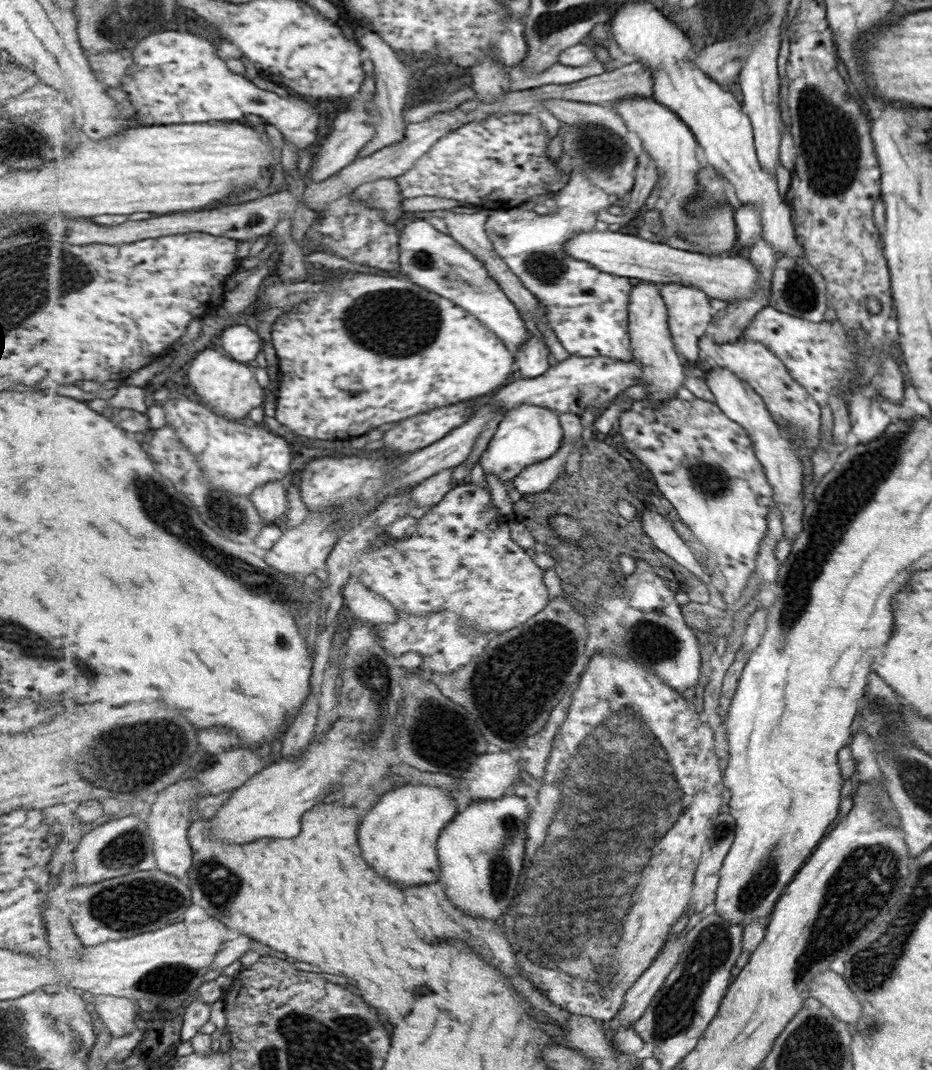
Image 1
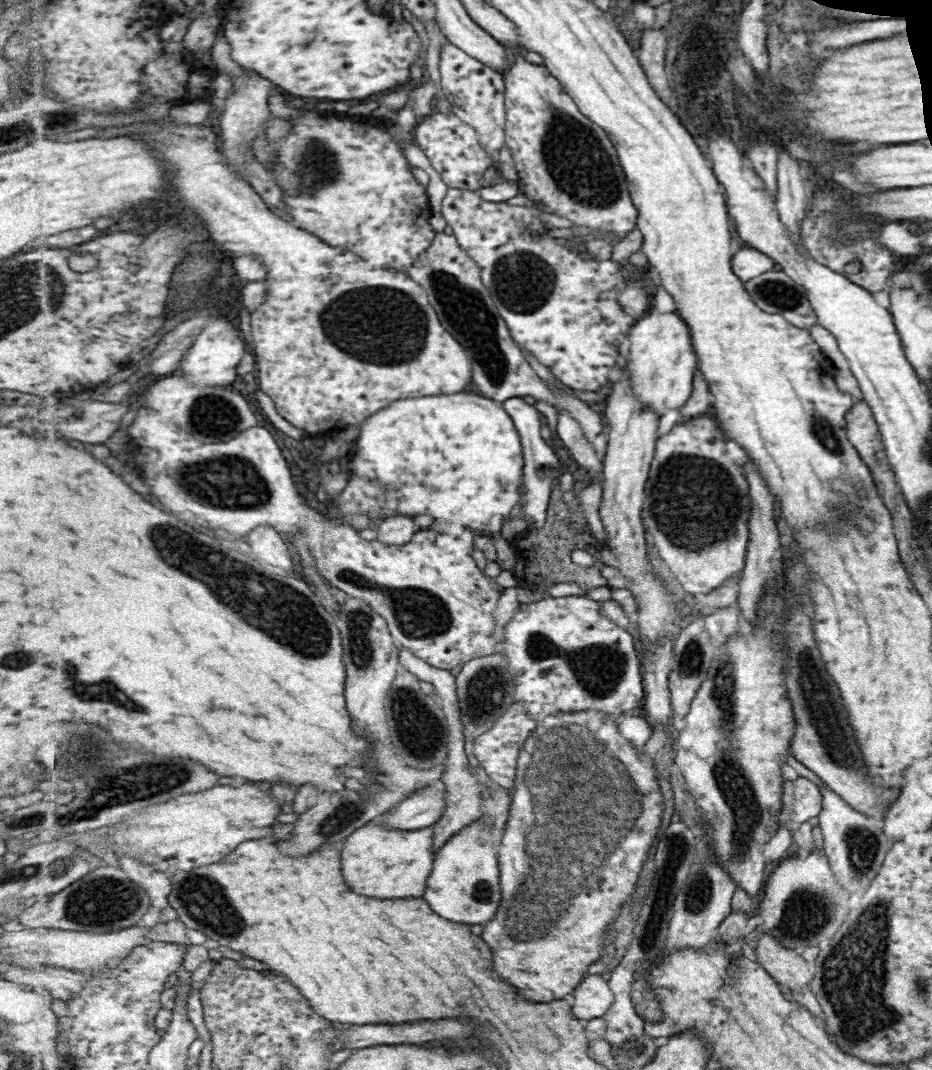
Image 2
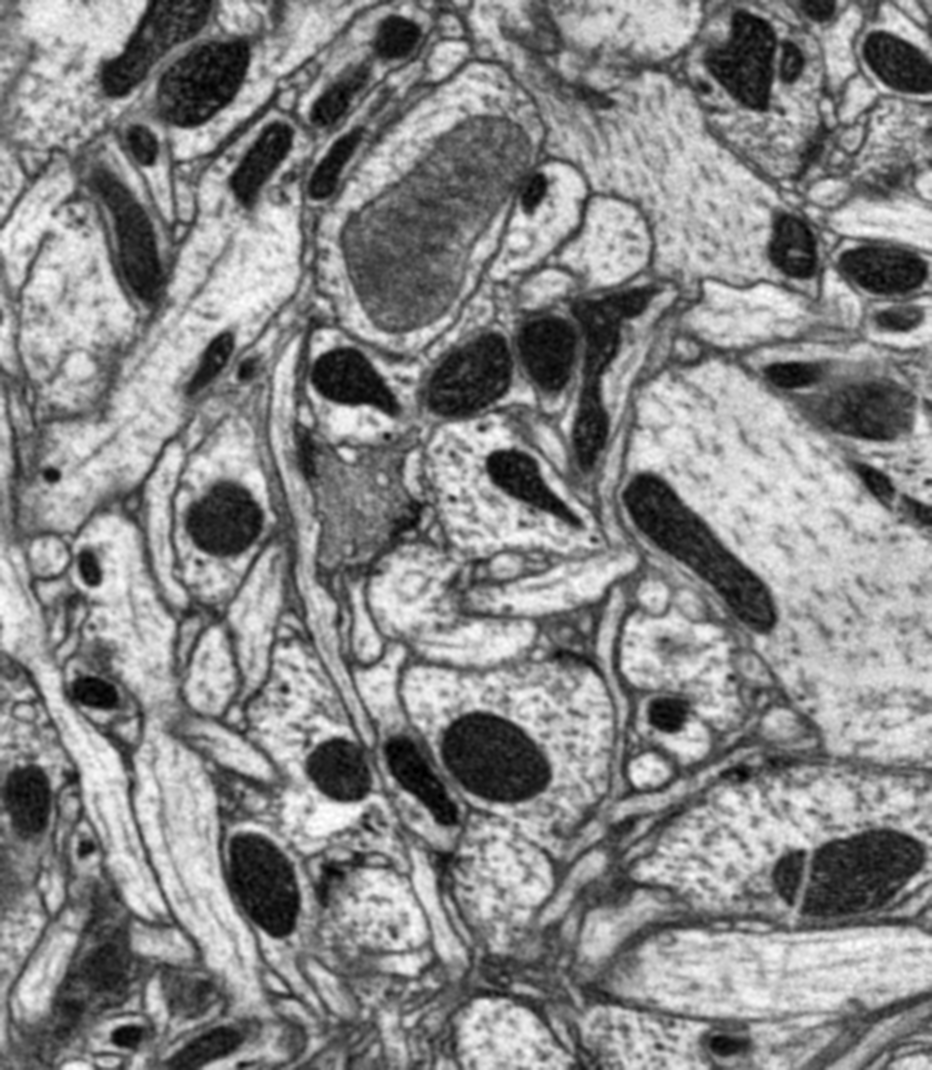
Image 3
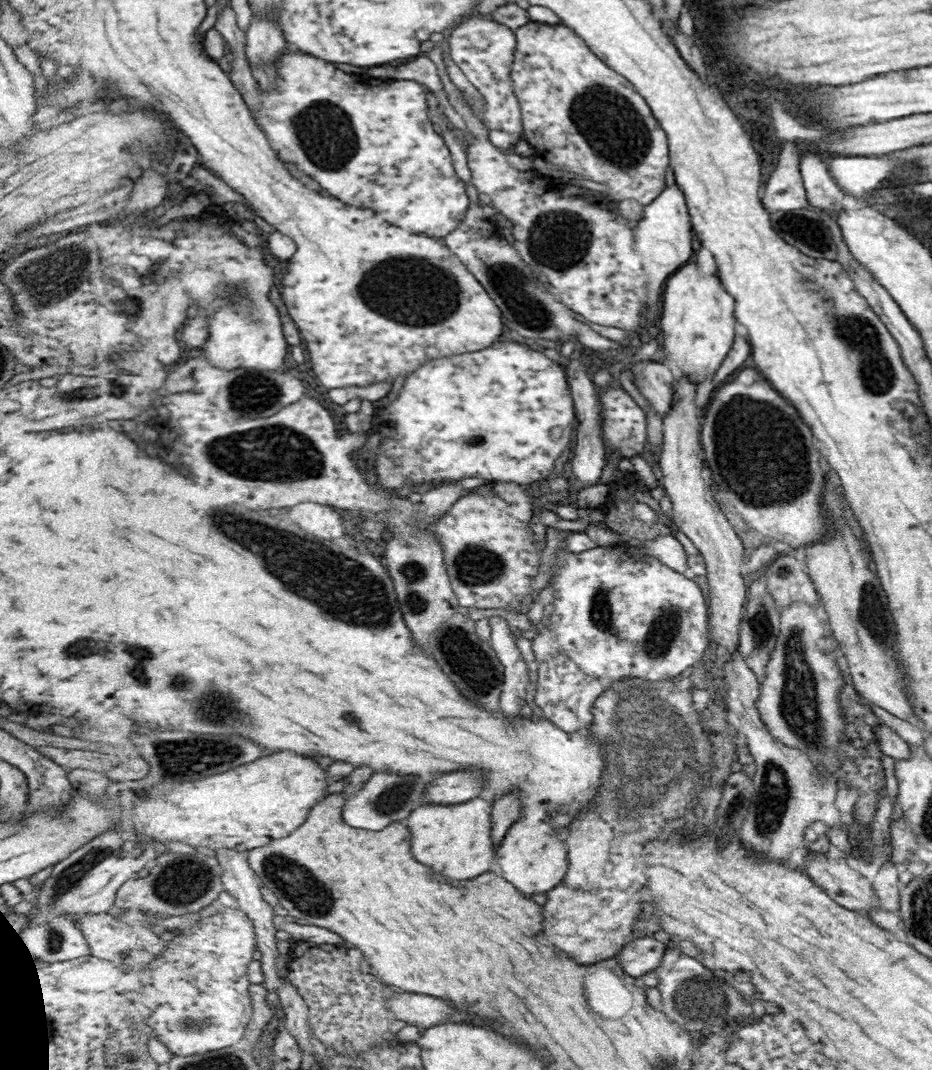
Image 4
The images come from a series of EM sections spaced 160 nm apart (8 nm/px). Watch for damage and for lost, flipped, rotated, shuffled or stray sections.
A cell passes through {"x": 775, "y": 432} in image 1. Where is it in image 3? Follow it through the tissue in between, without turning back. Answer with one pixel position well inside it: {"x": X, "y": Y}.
{"x": 155, "y": 518}

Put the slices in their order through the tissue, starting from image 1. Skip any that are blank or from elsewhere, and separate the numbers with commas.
1, 3, 2, 4

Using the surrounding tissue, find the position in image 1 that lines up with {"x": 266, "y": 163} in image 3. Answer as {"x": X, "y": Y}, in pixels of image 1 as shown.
{"x": 763, "y": 843}

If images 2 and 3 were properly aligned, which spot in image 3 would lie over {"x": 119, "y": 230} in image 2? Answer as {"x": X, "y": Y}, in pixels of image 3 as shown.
{"x": 717, "y": 922}

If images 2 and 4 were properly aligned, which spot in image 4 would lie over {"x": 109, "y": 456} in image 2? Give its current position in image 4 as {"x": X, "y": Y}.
{"x": 162, "y": 434}

